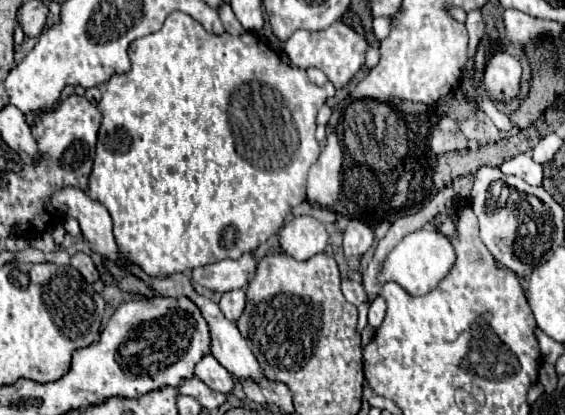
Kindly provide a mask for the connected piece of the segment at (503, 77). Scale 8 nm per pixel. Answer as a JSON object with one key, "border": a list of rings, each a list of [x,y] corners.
{"border":[[[496,50],[486,62],[486,70],[482,76],[482,86],[490,98],[506,104],[520,92],[522,66],[518,58],[506,54],[504,50]]]}

